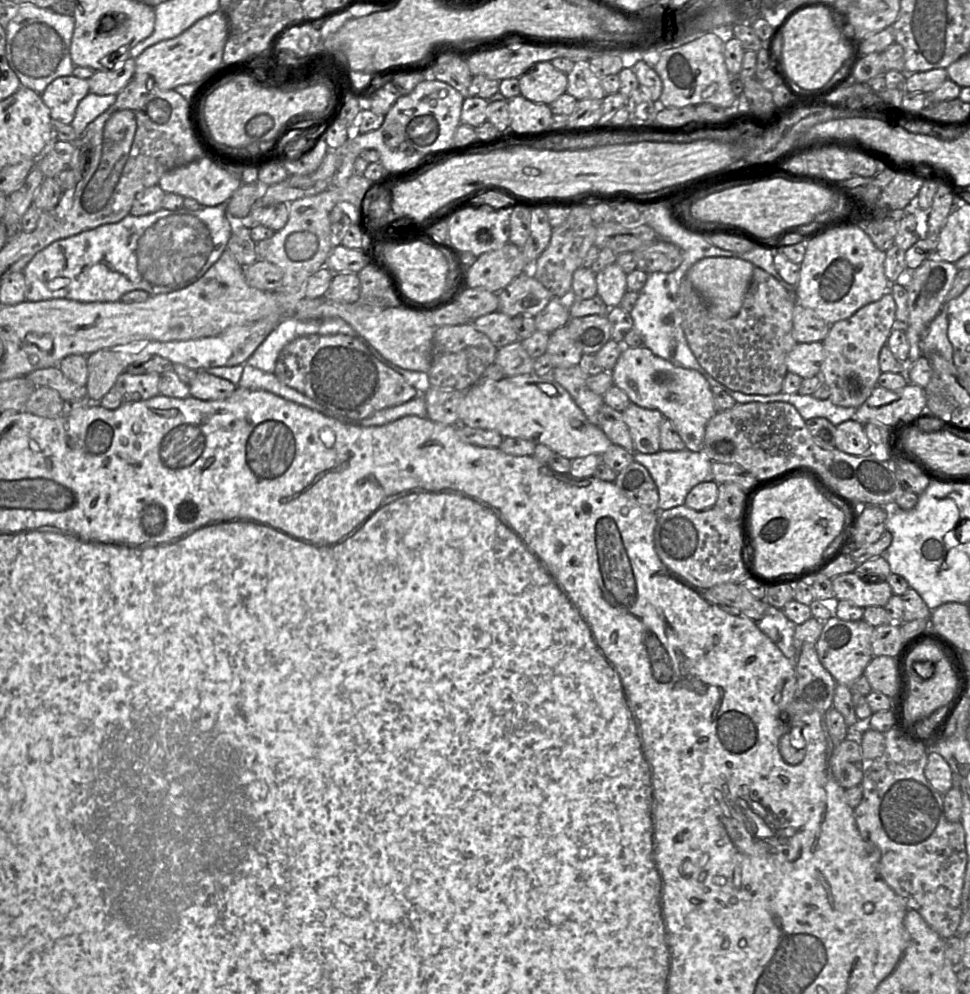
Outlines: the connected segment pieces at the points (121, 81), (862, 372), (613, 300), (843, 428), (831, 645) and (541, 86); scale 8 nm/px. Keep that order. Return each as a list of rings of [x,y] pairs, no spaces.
[[[129,57],[121,67],[111,71],[96,71],[88,79],[89,90],[98,95],[117,95],[135,75],[135,59]]]
[[[890,292],[885,293],[879,300],[869,303],[858,309],[852,316],[840,320],[830,326],[828,335],[822,341],[825,359],[820,371],[822,382],[826,383],[831,391],[829,399],[836,406],[859,407],[870,396],[878,385],[881,374],[879,355],[883,346],[887,344],[891,330],[896,326],[896,304]]]
[[[617,263],[610,264],[596,274],[597,295],[609,307],[620,306],[627,291],[627,274]]]
[[[855,419],[836,426],[835,448],[855,456],[865,455],[874,450],[865,433],[864,425]]]
[[[831,616],[824,621],[823,629],[818,637],[815,647],[821,664],[832,675],[838,684],[850,686],[860,678],[873,659],[872,634],[875,627],[864,619],[846,621]]]
[[[551,61],[536,63],[518,79],[524,98],[546,105],[566,93],[568,86],[567,74],[556,69]]]

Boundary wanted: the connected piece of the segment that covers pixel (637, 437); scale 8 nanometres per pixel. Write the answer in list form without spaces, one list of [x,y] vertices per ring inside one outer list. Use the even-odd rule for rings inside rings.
[[[631,402],[622,415],[633,440],[634,452],[653,454],[661,450],[660,424],[664,416],[660,411]]]

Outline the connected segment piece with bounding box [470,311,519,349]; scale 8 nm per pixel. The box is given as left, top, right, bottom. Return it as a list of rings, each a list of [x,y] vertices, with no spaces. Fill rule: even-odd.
[[[494,311],[470,322],[478,331],[486,334],[498,349],[519,339],[512,317],[500,311]]]

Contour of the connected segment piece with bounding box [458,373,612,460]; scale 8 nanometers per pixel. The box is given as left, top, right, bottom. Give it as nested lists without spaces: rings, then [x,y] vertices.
[[[534,373],[506,376],[500,380],[477,382],[465,391],[458,408],[460,425],[472,428],[490,429],[505,437],[523,438],[535,444],[544,444],[555,453],[570,460],[590,454],[603,455],[612,445],[604,431],[587,419],[584,412],[575,403],[569,392],[555,381],[552,374],[538,376]]]

